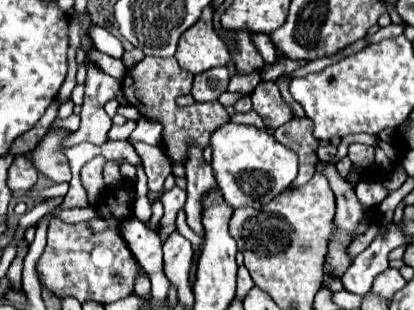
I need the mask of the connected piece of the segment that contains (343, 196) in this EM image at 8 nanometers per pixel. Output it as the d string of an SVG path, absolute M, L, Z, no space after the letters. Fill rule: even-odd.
M317 162L315 172L325 174L325 178L329 180L329 186L335 192L337 198L337 214L335 214L335 226L339 230L345 230L349 234L355 234L361 226L361 220L365 216L365 208L361 206L361 202L355 196L353 186L341 178L341 174L337 172L337 168L329 162Z

